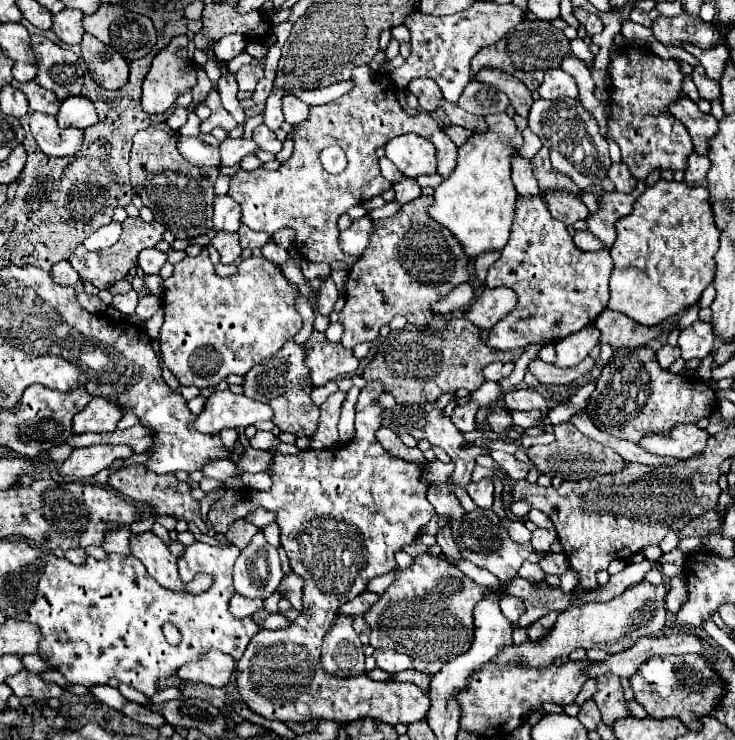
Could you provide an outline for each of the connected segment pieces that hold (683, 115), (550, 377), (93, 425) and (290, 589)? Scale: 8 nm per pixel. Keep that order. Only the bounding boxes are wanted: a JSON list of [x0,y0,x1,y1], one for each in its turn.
[[670,96,718,154],[528,356,594,386],[74,396,126,432],[278,572,302,610]]

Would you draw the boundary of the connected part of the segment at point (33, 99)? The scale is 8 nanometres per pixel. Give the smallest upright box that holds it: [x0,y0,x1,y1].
[12,80,60,116]

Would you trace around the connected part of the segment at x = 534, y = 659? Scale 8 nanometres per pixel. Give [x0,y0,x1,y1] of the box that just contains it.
[498,582,666,666]

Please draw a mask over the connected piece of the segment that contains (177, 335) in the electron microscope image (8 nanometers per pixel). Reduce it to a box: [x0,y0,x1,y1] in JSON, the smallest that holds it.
[160,250,302,390]

